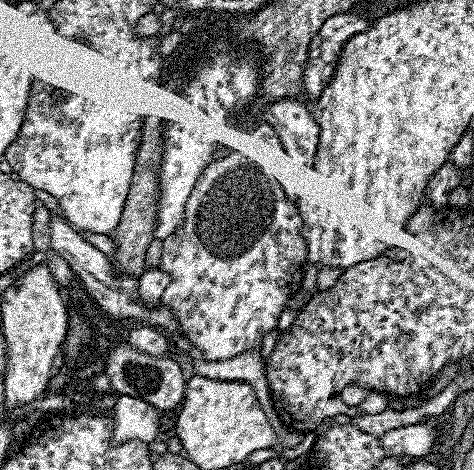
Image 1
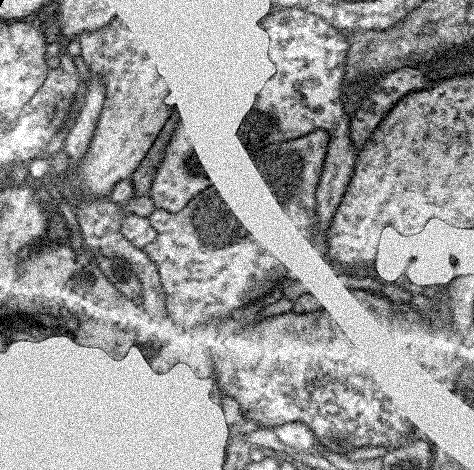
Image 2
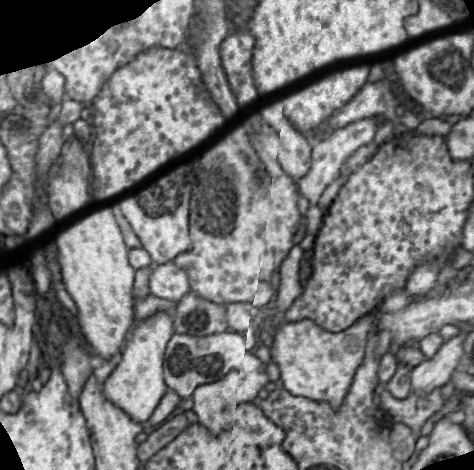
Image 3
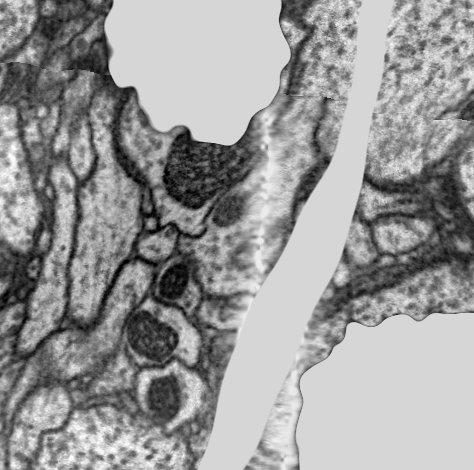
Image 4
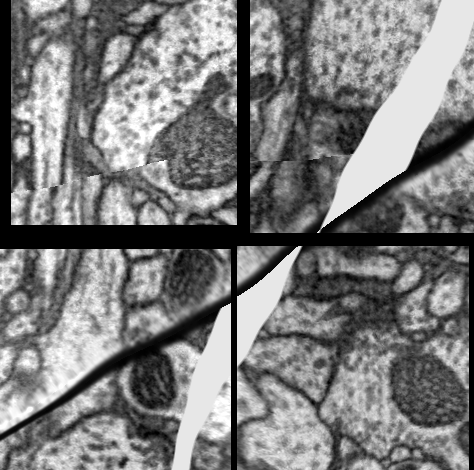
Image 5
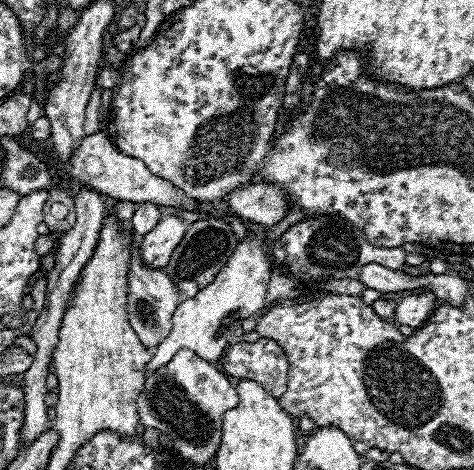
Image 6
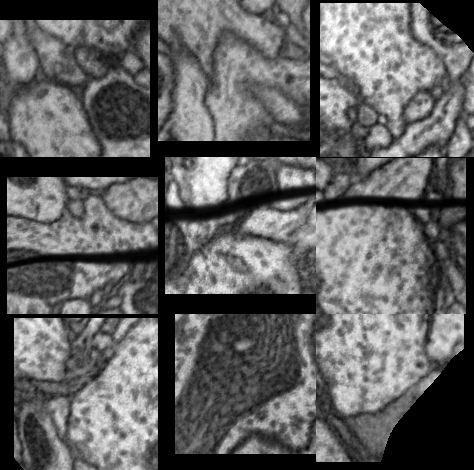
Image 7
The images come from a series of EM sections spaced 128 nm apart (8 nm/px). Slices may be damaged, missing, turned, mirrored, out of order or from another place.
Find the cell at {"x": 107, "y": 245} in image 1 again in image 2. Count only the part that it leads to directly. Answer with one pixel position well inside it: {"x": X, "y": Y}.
{"x": 123, "y": 191}

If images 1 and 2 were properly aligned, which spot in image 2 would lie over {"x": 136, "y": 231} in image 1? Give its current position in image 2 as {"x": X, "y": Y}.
{"x": 142, "y": 184}

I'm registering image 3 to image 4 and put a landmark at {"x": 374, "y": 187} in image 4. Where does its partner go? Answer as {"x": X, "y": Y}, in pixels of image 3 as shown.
{"x": 305, "y": 115}

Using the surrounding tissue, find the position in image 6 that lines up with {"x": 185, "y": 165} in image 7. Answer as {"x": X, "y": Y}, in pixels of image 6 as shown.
{"x": 227, "y": 328}

